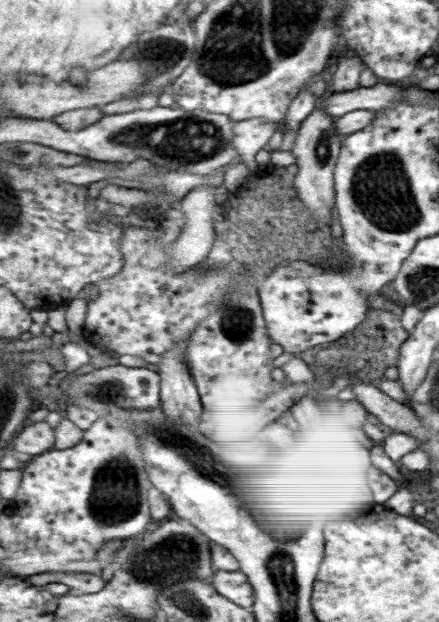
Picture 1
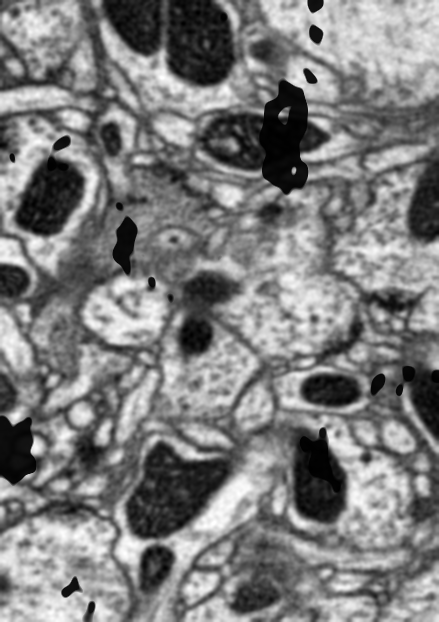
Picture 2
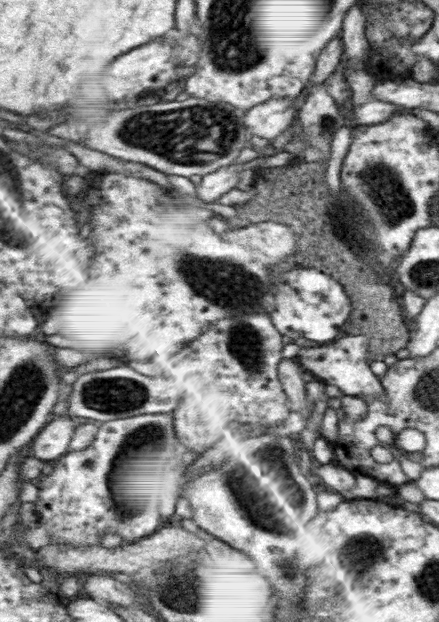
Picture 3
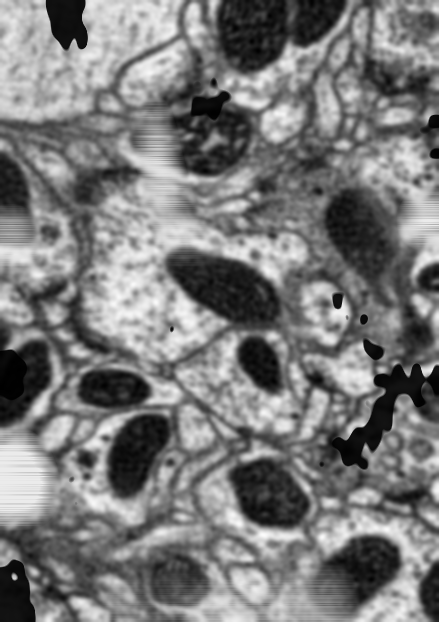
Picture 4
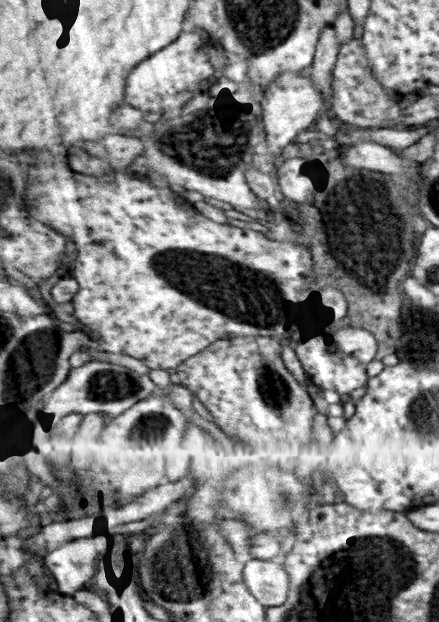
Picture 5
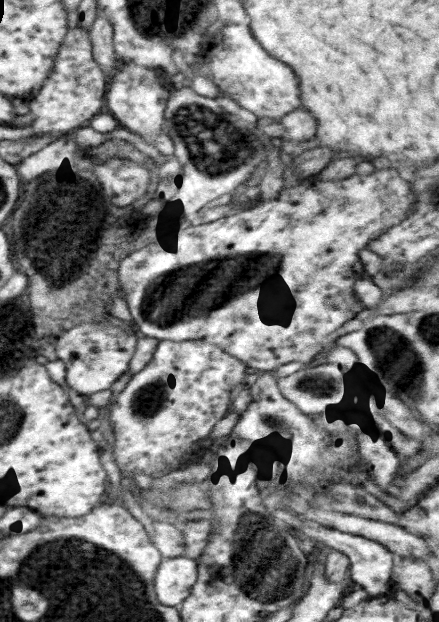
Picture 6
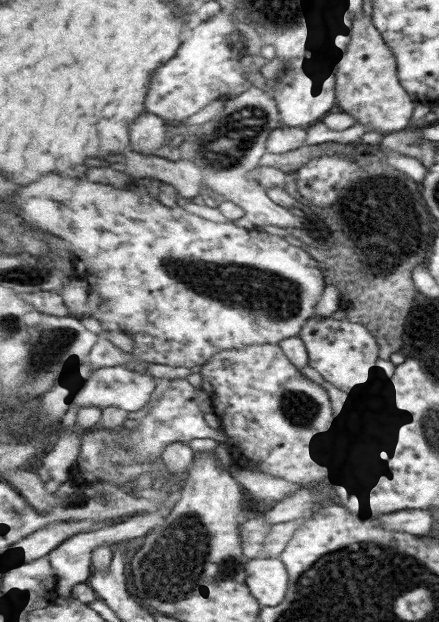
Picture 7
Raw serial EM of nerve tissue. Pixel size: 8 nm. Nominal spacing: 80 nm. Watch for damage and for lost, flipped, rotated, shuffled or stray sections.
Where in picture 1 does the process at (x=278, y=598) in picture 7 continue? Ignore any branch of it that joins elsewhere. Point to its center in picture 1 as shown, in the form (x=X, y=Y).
(x=236, y=586)

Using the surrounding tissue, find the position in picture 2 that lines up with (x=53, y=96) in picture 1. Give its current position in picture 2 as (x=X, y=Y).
(x=385, y=96)

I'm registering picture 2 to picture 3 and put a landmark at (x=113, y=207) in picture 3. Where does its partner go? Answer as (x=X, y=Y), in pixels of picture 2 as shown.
(x=320, y=213)

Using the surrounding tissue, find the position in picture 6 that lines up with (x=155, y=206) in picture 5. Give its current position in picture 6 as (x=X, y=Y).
(x=277, y=206)

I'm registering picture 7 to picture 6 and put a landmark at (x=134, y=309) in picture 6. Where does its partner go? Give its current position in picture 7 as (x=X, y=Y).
(x=304, y=309)

